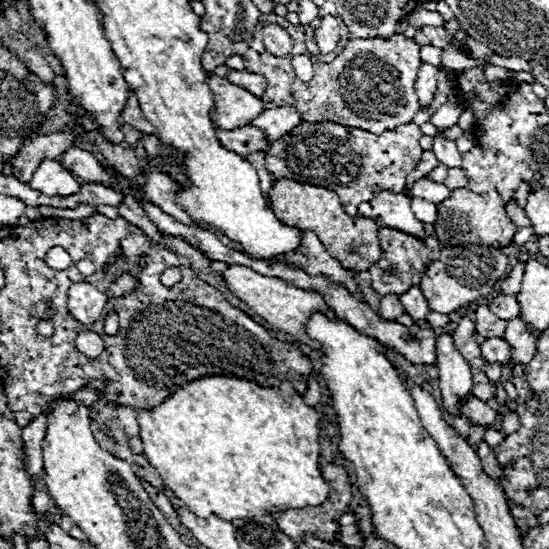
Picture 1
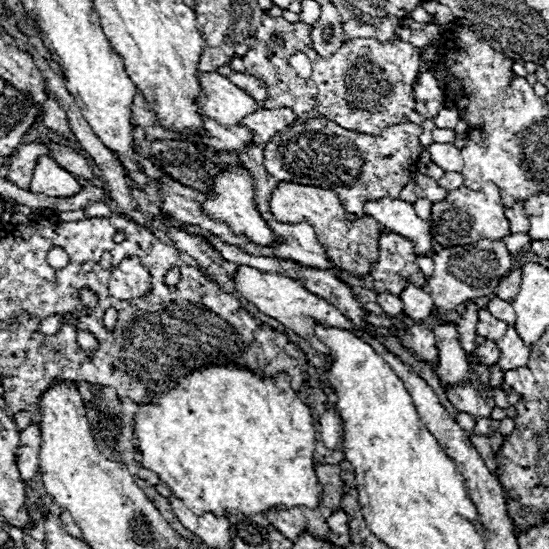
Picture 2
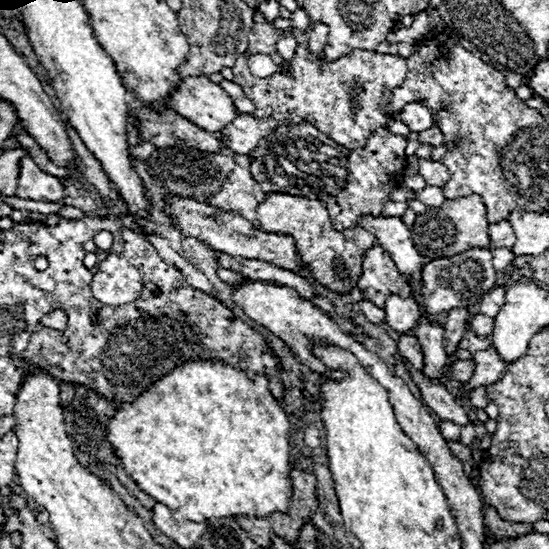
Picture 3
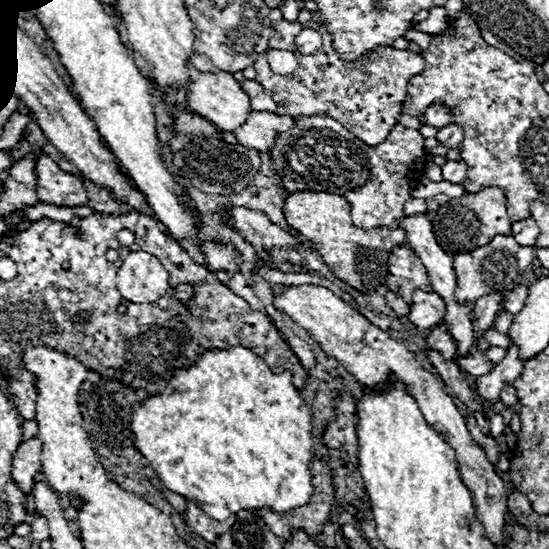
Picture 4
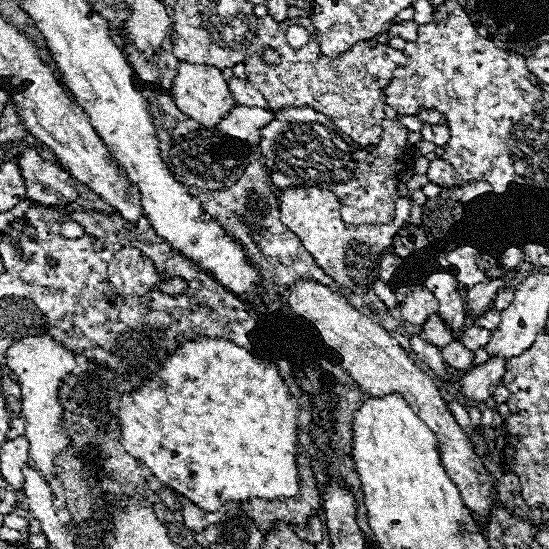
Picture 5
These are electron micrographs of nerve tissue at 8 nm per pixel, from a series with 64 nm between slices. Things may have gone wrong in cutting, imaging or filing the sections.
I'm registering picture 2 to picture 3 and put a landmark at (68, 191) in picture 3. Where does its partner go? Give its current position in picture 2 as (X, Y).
(81, 186)

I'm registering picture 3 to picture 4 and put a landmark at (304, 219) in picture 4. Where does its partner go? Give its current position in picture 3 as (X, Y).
(280, 223)

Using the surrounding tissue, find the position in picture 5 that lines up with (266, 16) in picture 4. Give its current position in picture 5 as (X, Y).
(256, 11)

